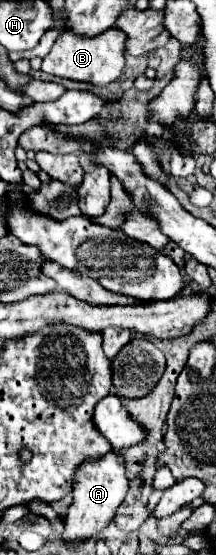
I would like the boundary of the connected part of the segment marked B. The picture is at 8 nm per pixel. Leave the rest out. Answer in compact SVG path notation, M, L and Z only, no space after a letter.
M64 30L58 40L54 42L50 54L42 62L42 72L58 76L58 78L68 78L76 82L90 82L96 86L106 86L122 74L124 68L124 46L126 46L126 34L122 30L106 30L98 34L96 38L84 38L78 36L70 30Z

